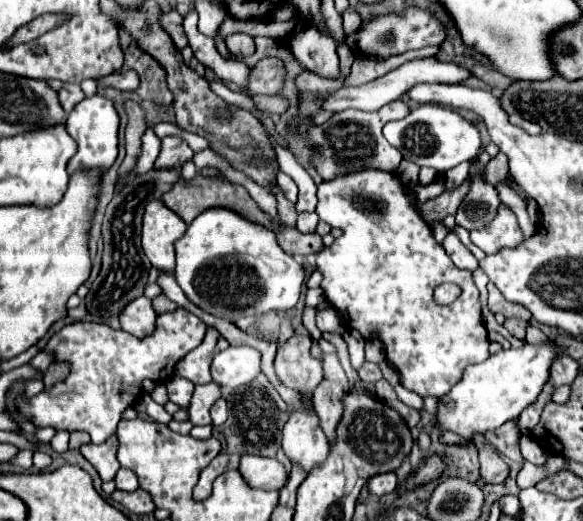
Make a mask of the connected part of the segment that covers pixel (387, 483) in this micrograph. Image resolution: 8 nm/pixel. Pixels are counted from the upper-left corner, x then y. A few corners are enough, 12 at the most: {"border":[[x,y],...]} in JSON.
{"border":[[395,473],[375,475],[367,483],[371,495],[389,495],[397,487]]}

